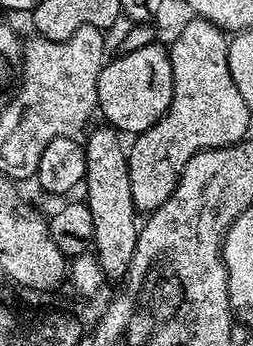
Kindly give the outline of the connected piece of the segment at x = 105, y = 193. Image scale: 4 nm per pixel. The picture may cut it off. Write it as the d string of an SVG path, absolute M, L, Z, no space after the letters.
M112 127L97 129L83 144L87 155L87 171L83 182L83 200L91 211L91 220L95 222L93 249L106 282L124 281L131 267L131 255L135 255L135 243L139 232L139 211L131 195L131 175L126 146L121 146L122 138L118 130Z

